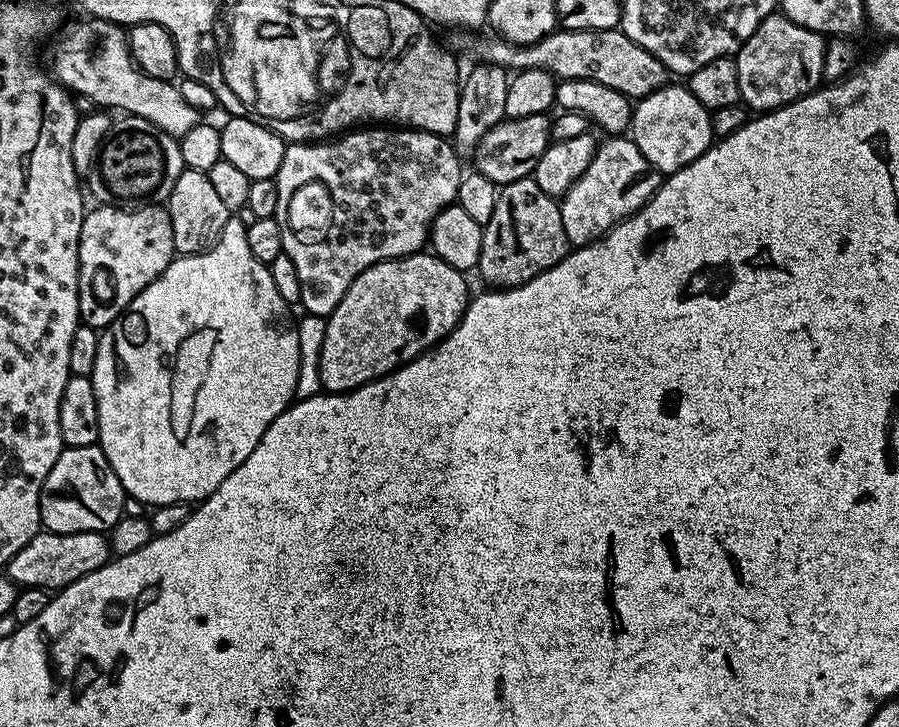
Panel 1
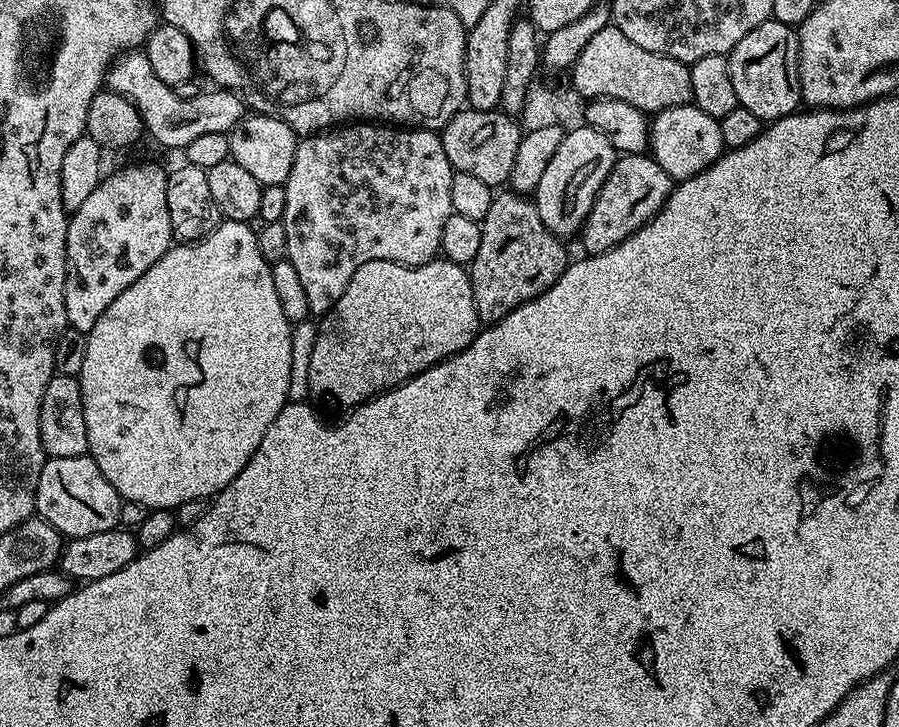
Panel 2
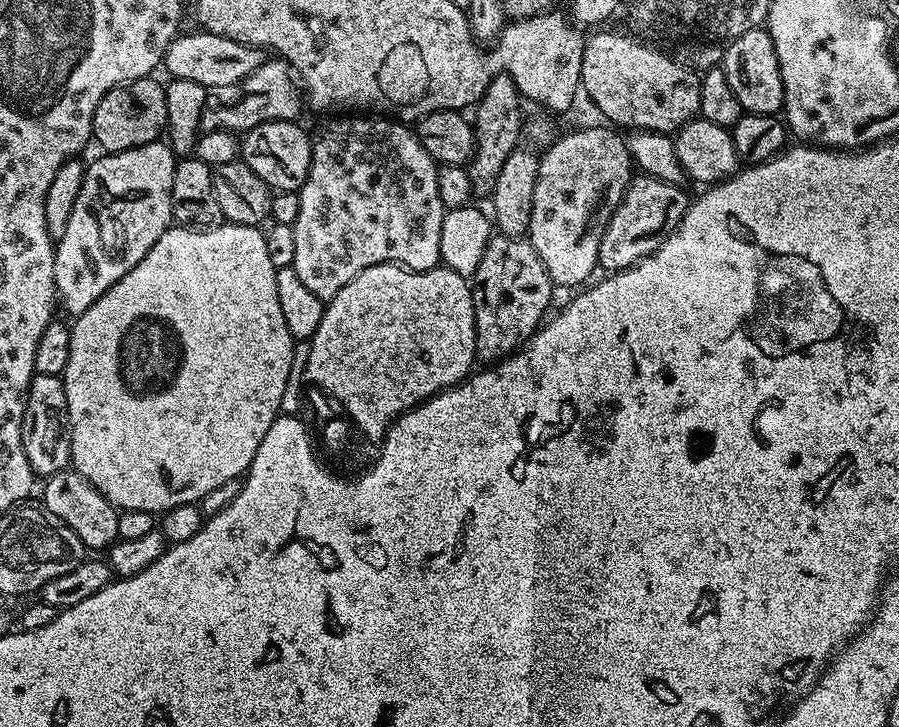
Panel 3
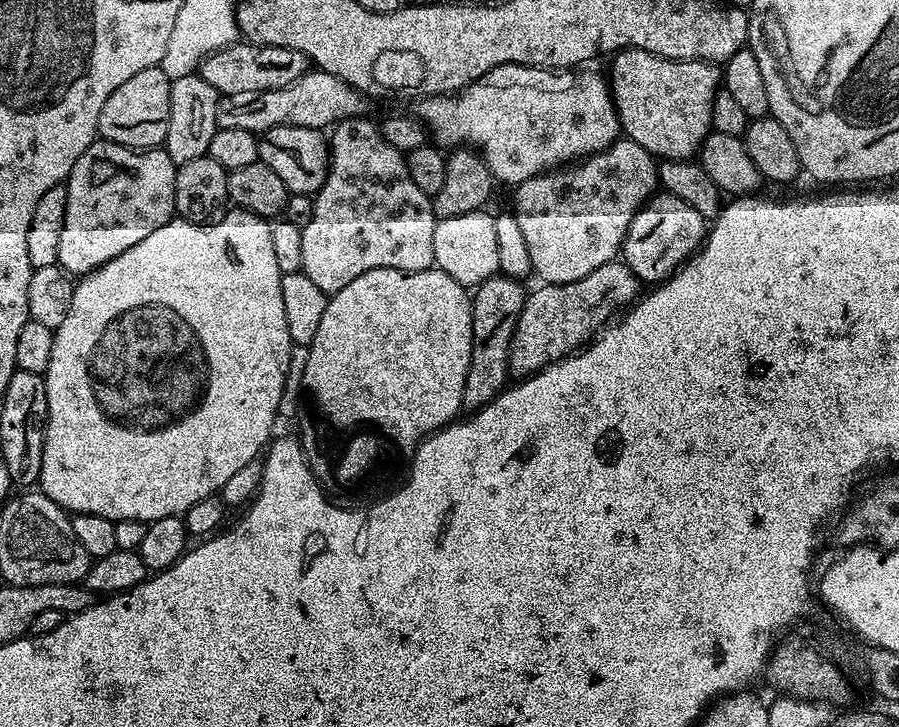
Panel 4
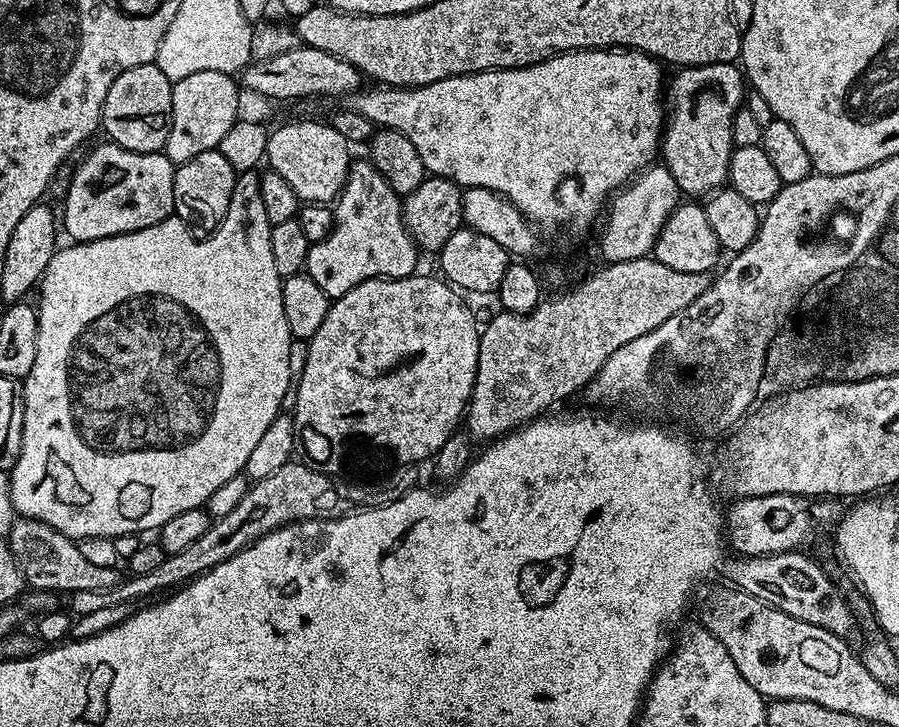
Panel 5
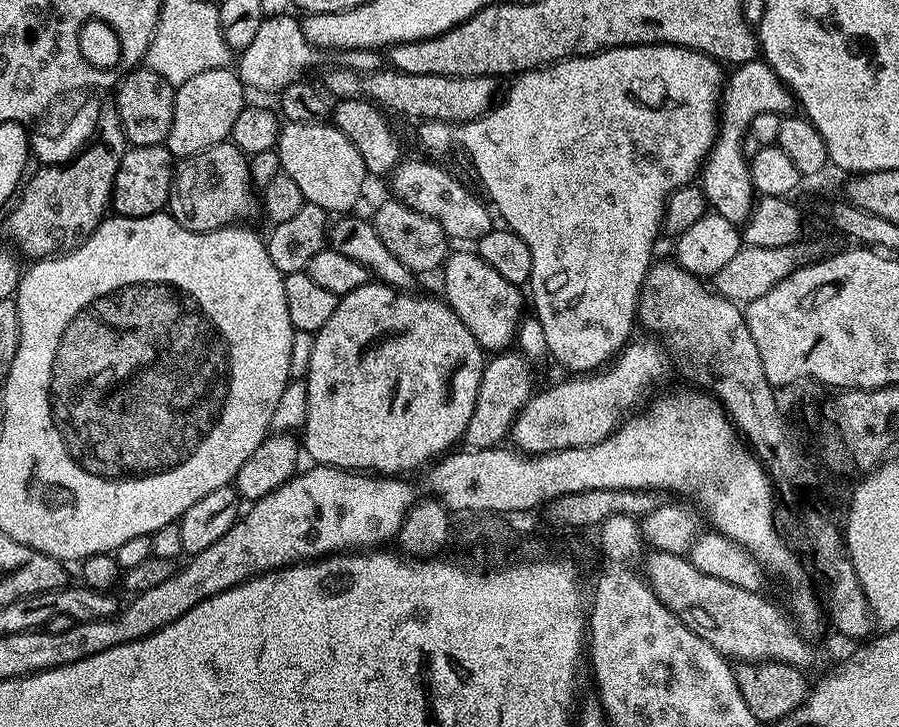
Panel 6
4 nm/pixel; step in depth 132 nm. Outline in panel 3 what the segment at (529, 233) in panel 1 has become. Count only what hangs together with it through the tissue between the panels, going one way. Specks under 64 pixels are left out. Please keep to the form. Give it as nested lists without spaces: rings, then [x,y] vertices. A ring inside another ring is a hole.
[[[501,234],[493,235],[486,246],[486,254],[482,254],[482,262],[478,262],[478,270],[470,277],[470,283],[476,327],[476,359],[481,365],[491,366],[523,348],[528,339],[536,333],[536,329],[544,323],[554,285],[546,266],[542,266],[542,258],[538,258],[528,239]]]

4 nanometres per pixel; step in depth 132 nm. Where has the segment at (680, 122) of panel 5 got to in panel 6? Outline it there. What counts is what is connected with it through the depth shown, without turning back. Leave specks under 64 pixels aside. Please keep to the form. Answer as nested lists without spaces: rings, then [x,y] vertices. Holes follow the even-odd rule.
[[[763,58],[737,64],[727,73],[720,98],[716,141],[712,143],[712,149],[704,159],[698,177],[698,186],[704,192],[707,207],[726,218],[726,222],[743,225],[752,213],[754,189],[746,167],[746,156],[740,153],[745,151],[746,133],[752,127],[752,120],[763,112],[788,114],[793,108],[792,92]]]

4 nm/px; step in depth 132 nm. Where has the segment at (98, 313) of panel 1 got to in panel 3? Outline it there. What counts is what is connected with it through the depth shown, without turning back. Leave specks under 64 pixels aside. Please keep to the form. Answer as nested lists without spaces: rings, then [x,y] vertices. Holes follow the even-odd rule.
[[[155,142],[121,152],[100,154],[93,164],[85,167],[82,190],[78,190],[70,222],[66,222],[66,234],[62,234],[62,238],[54,244],[56,294],[69,317],[75,318],[90,310],[90,306],[94,306],[94,302],[98,302],[98,298],[102,298],[102,294],[118,282],[118,278],[130,274],[130,270],[134,270],[146,254],[150,254],[150,246],[154,246],[154,242],[158,242],[158,238],[173,227],[172,187],[177,159],[177,153],[167,143]]]

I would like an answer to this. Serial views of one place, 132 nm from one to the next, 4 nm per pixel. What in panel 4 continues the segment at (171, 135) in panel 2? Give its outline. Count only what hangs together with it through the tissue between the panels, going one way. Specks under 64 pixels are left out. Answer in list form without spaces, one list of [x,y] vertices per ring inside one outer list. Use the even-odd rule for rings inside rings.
[[[309,70],[302,74],[302,78],[298,78],[298,82],[290,82],[290,86],[282,86],[278,90],[220,96],[216,123],[222,128],[250,130],[257,134],[269,132],[271,128],[278,126],[306,126],[328,130],[343,120],[365,115],[369,111],[368,104],[369,97],[357,88],[350,87],[342,78],[319,70]]]

